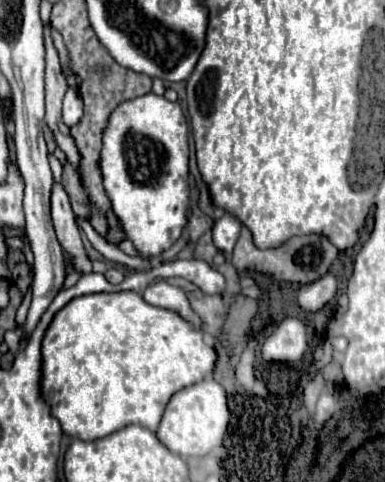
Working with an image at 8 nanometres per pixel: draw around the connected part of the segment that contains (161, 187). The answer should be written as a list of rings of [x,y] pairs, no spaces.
[[[144,95],[138,99],[124,101],[110,115],[108,127],[104,129],[104,147],[100,169],[104,177],[104,189],[112,201],[112,209],[118,215],[126,237],[134,243],[142,257],[158,255],[182,235],[186,227],[186,211],[190,203],[188,187],[188,127],[184,113],[178,103],[170,103],[162,95]]]

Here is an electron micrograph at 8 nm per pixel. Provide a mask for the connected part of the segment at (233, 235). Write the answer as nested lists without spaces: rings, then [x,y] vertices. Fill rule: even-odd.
[[[224,213],[212,227],[212,237],[214,237],[214,245],[224,251],[230,253],[240,237],[240,229],[242,223],[232,215],[232,213]]]

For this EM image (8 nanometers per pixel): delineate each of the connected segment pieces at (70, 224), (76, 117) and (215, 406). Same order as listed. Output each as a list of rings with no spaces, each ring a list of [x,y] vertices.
[[[60,183],[52,187],[52,221],[62,249],[66,249],[66,253],[72,257],[74,271],[82,275],[90,273],[92,261],[84,249],[84,243],[80,239],[80,229],[76,225],[76,215],[72,213],[70,201]]]
[[[68,87],[64,95],[64,107],[62,107],[62,121],[64,125],[72,127],[80,121],[82,117],[82,97],[74,87]]]
[[[210,379],[174,393],[166,405],[156,435],[172,453],[178,453],[180,457],[202,457],[222,445],[230,419],[232,411],[228,409],[226,391],[220,383]]]

